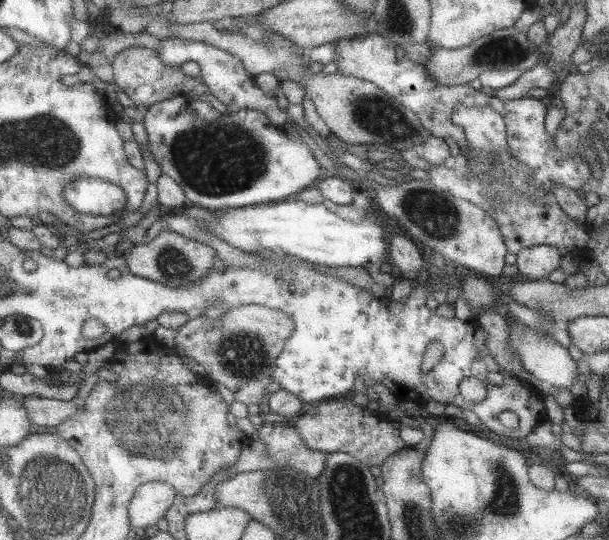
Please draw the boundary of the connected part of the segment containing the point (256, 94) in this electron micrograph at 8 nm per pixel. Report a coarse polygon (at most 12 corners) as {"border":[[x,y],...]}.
{"border":[[164,38],[150,49],[171,68],[196,62],[226,110],[288,120],[240,58],[204,42]]}

